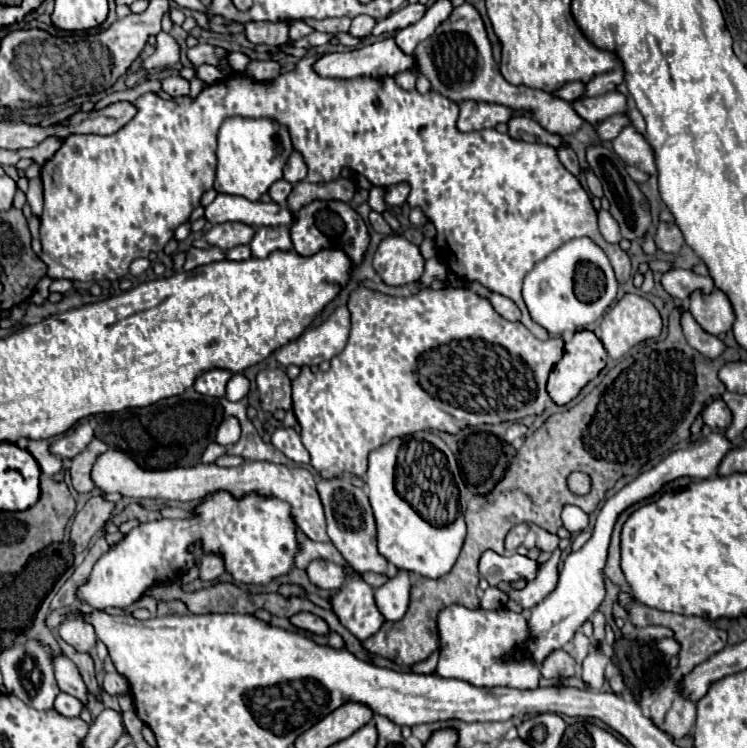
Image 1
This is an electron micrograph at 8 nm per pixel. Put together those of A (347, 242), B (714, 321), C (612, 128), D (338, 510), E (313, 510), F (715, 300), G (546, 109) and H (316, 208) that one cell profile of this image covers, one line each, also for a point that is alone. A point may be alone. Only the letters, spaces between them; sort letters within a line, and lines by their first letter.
A H
B F
C
D
E
G

